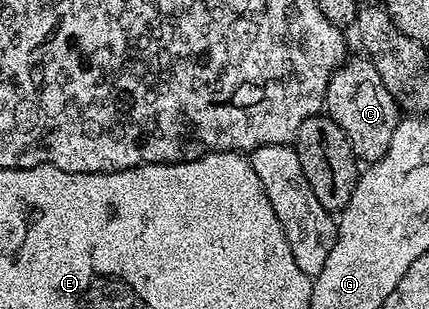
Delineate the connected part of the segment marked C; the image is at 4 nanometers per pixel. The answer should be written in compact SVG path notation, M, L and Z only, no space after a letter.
M350 57L331 76L327 84L323 110L334 127L345 133L344 141L348 149L362 163L372 164L385 155L391 144L391 136L395 136L399 107L391 92L387 92L387 88L379 80L375 64L370 62L368 57L360 57Z

